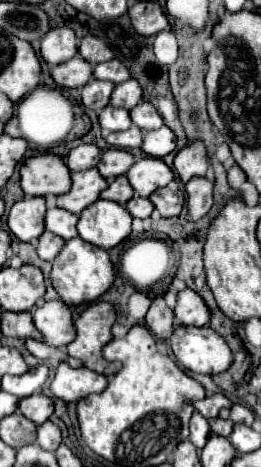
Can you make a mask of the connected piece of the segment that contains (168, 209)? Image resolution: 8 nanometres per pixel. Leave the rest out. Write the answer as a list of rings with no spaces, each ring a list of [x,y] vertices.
[[[174,187],[156,189],[148,199],[154,203],[162,217],[176,217],[184,207],[184,193]]]

